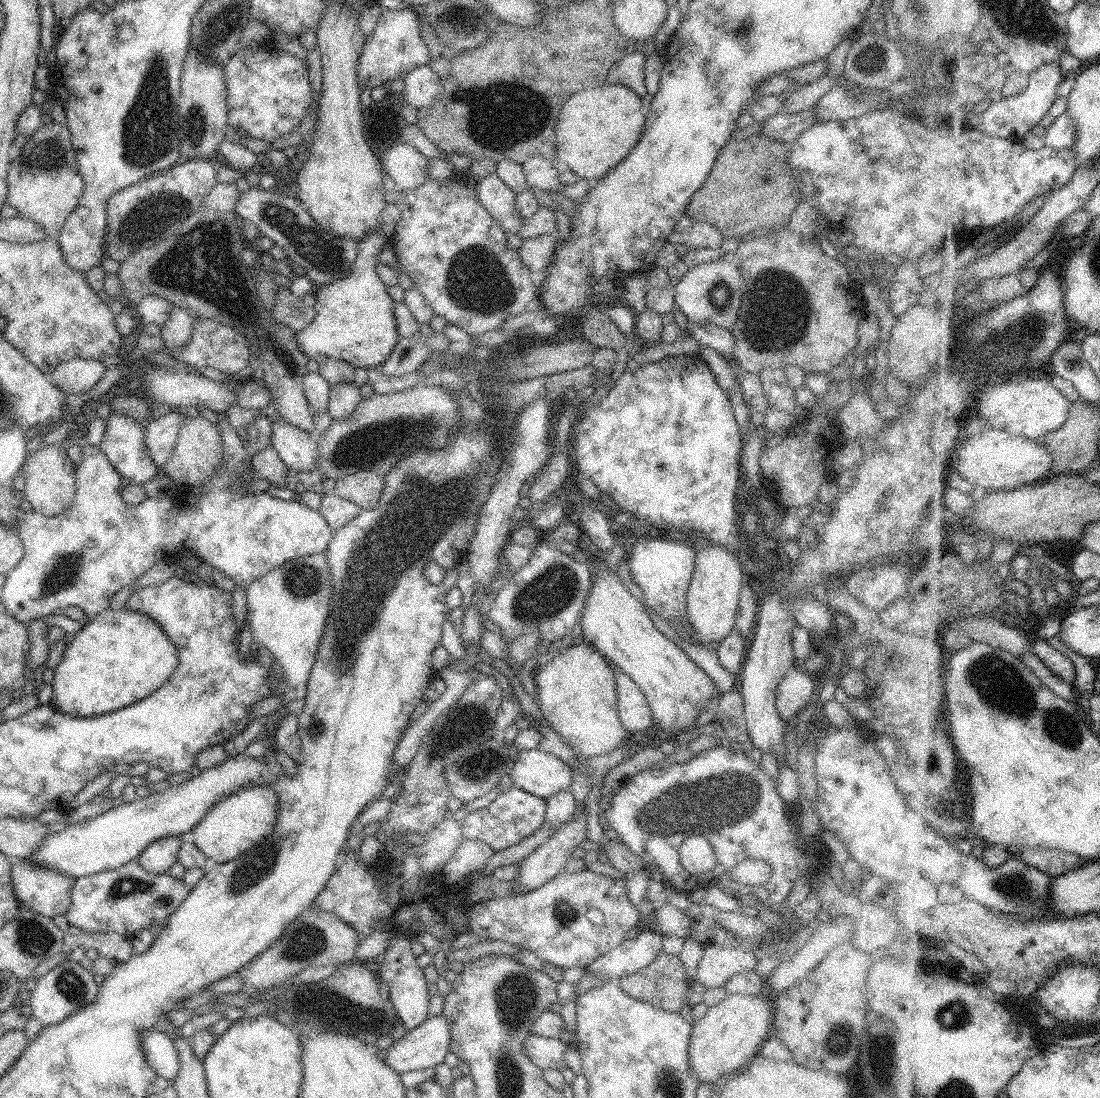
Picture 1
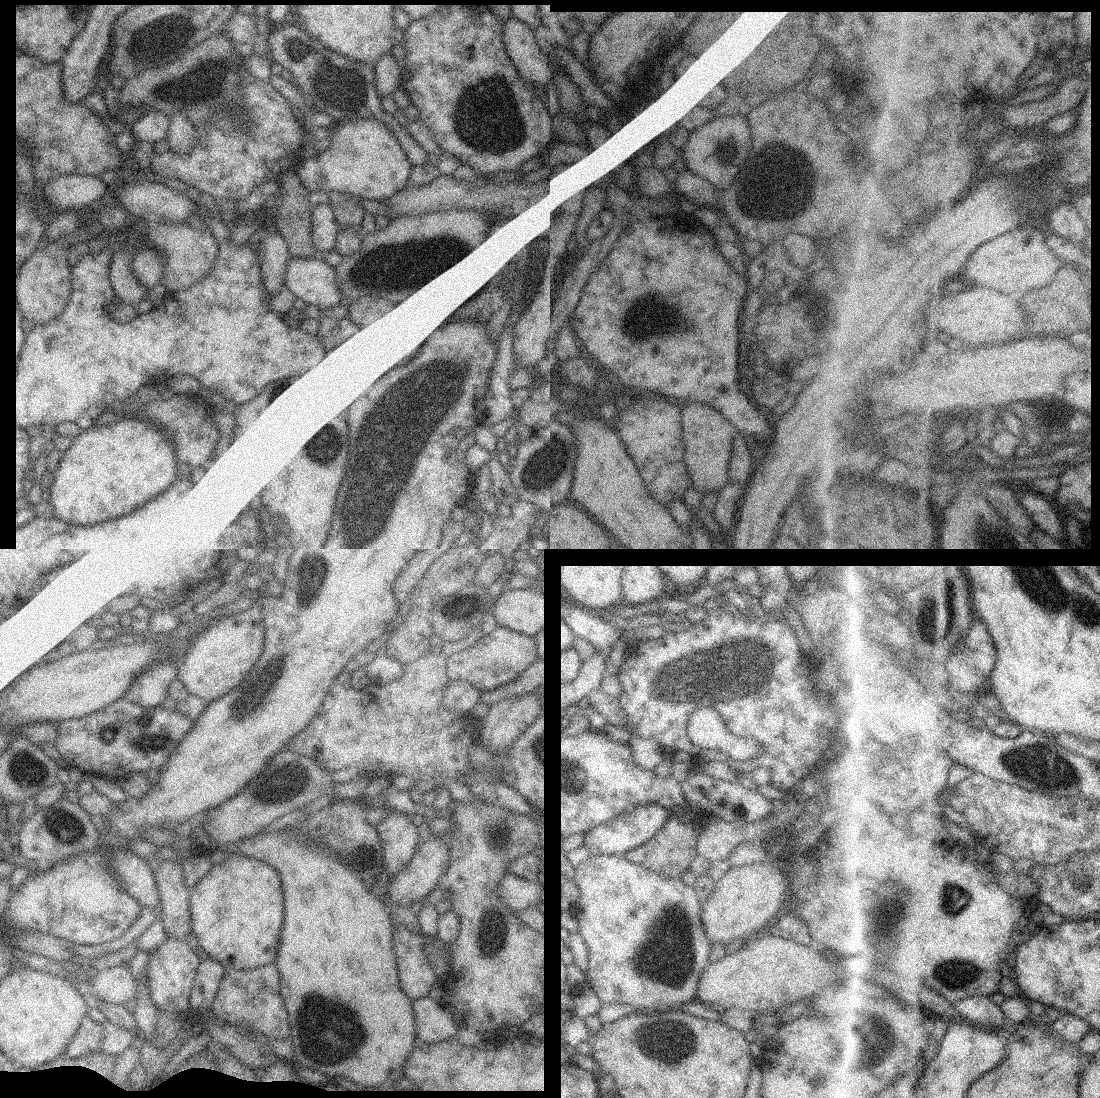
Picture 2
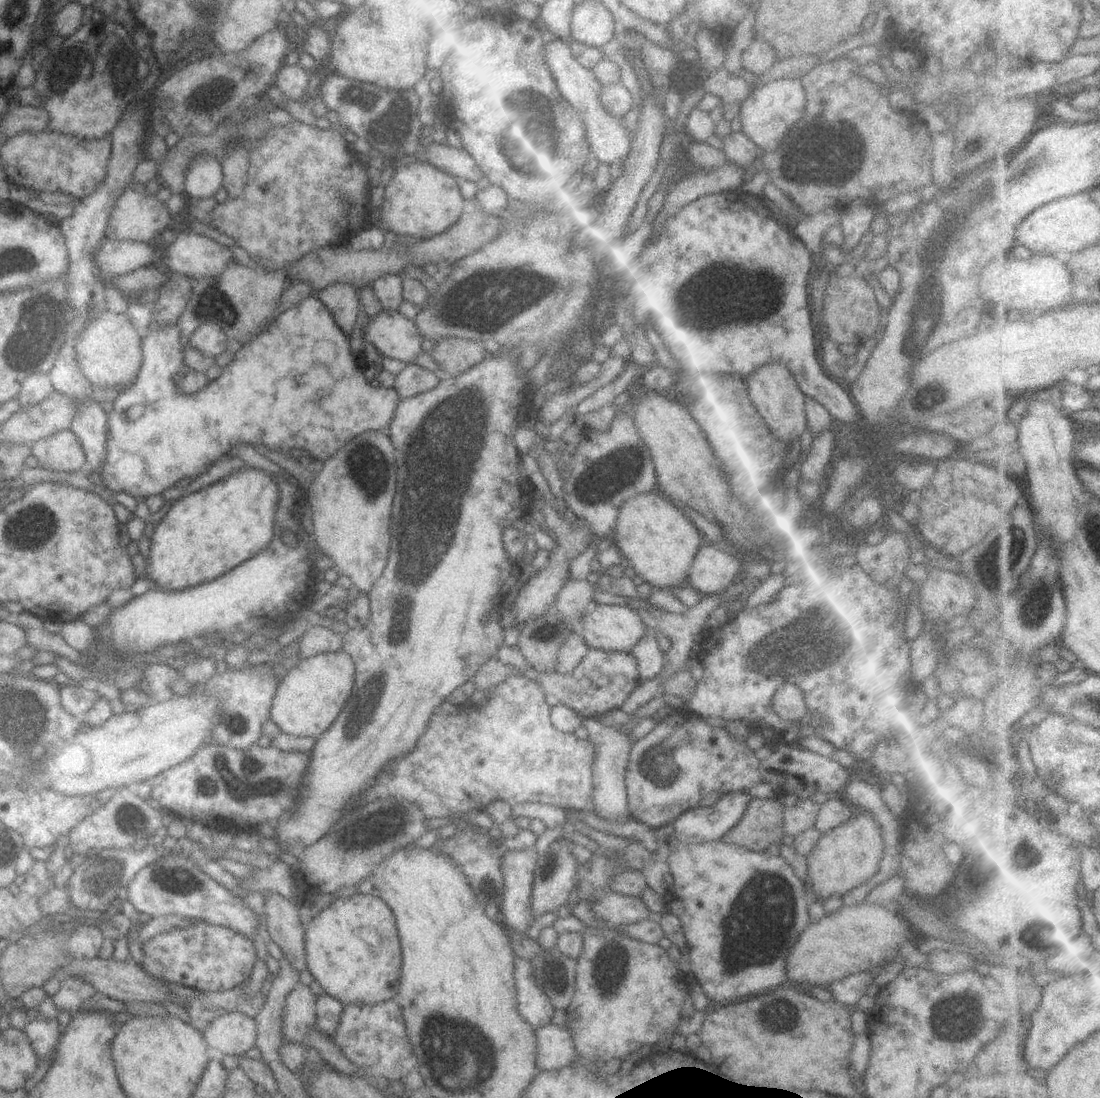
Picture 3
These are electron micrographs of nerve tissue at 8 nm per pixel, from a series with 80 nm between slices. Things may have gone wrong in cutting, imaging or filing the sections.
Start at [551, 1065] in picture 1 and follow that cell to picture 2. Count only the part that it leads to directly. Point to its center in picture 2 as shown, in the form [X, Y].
[516, 893]

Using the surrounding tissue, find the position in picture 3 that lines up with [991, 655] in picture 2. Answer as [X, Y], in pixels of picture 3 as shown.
[1055, 605]

